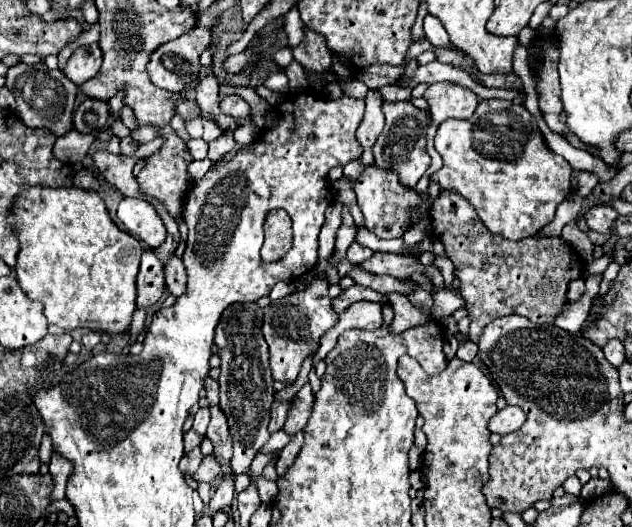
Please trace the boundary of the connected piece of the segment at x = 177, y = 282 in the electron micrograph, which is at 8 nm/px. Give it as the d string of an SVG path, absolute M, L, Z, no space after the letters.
M175 254L169 256L169 260L165 262L165 282L171 294L181 296L186 290L187 274L183 260L177 258Z

